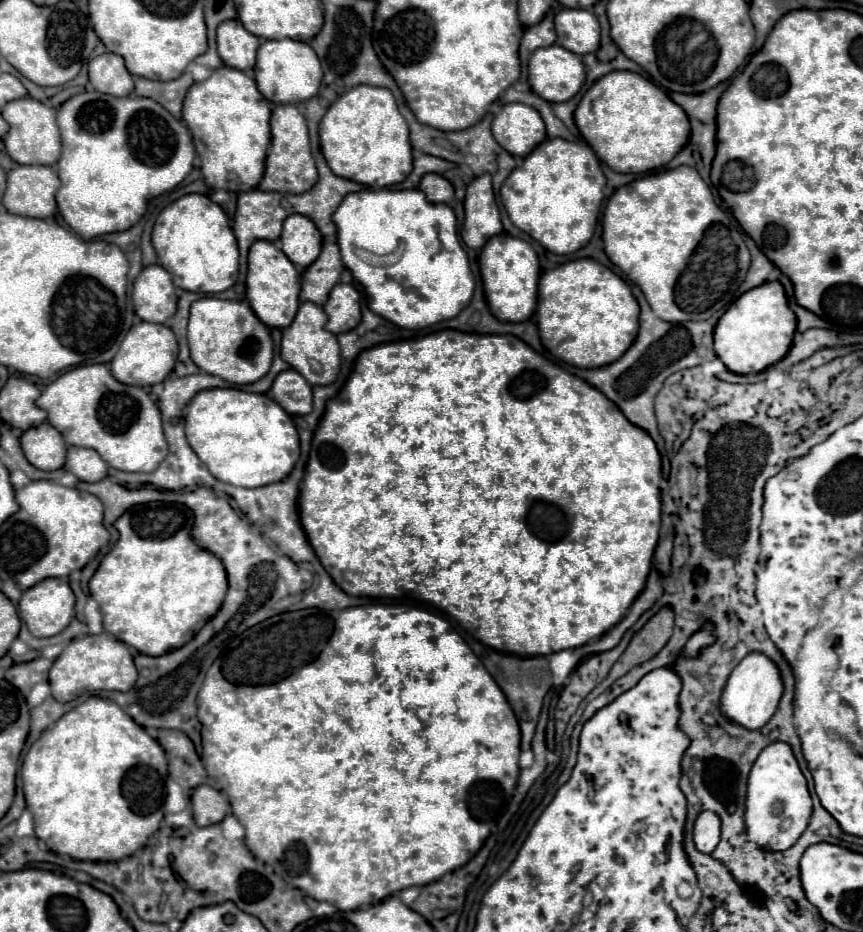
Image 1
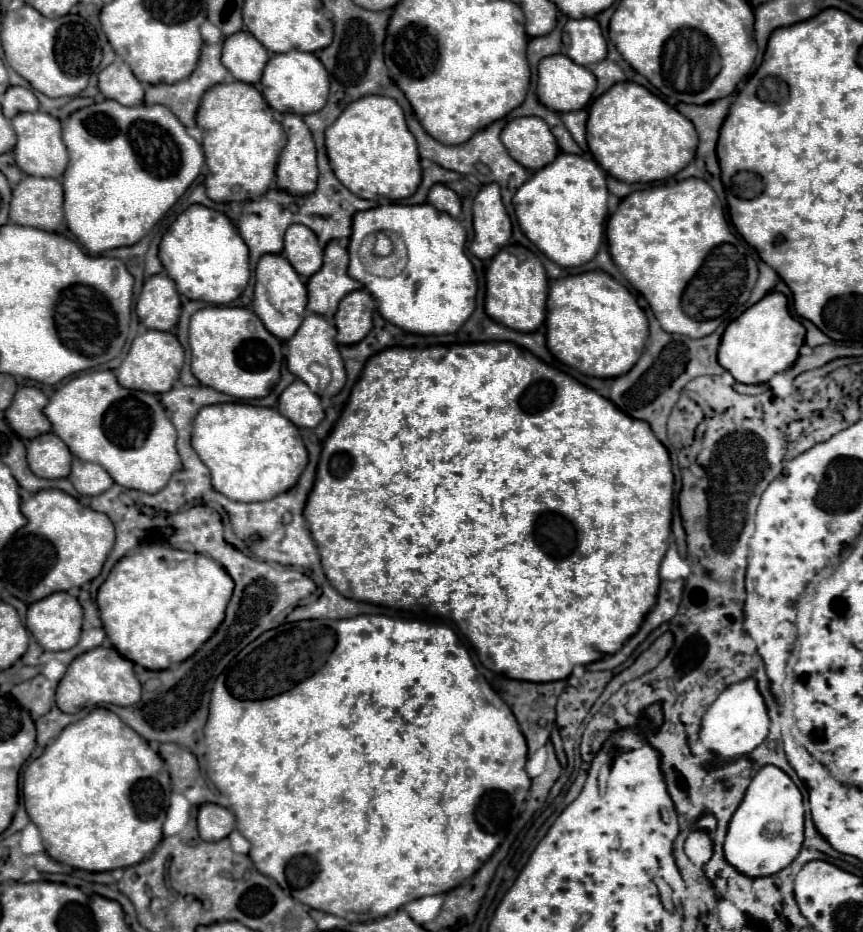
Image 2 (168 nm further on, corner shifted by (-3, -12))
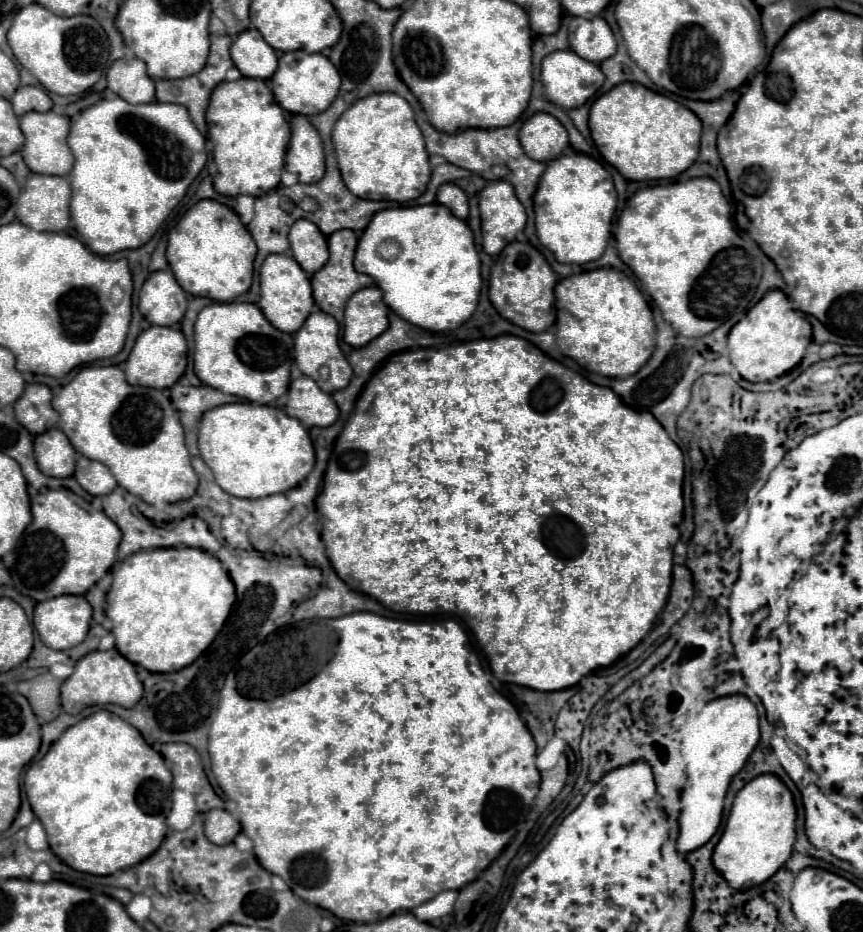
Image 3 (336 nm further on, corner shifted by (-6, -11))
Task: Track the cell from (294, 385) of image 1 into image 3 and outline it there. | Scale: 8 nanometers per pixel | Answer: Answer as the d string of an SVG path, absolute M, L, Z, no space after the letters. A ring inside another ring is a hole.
M307 375L291 381L287 405L283 409L287 415L299 419L305 427L329 427L339 417L339 407L331 395L323 393Z

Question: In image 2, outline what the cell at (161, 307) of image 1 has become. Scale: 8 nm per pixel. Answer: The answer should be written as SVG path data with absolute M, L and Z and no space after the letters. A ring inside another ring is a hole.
M164 274L150 276L136 300L136 314L146 328L168 332L178 324L180 294Z

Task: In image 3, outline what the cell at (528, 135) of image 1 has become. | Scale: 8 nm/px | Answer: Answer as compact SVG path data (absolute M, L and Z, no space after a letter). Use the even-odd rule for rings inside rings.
M535 113L523 123L519 141L525 153L535 161L549 161L569 147L565 127L561 127L561 123L553 119L553 115L545 113Z

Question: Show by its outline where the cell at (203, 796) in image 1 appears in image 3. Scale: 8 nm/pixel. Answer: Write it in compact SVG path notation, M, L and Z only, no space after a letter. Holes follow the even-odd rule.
M211 809L205 813L205 835L215 845L233 843L235 835L241 831L239 821L225 809Z

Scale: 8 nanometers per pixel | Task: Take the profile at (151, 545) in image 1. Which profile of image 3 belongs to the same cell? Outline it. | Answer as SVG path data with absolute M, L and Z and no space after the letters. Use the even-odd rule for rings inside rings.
M169 547L133 553L111 571L113 583L107 593L107 617L113 623L115 647L131 663L151 673L171 673L193 663L221 631L235 604L235 587L221 563L203 549Z

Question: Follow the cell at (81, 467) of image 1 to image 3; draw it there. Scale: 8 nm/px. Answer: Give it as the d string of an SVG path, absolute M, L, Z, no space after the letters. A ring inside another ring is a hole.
M79 457L73 477L89 495L107 495L117 487L117 481L111 475L109 467L87 457Z

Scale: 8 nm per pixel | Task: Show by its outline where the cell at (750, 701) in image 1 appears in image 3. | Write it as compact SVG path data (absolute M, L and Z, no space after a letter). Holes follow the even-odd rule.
M745 695L719 697L709 701L699 715L687 723L683 735L683 759L687 787L681 791L677 851L689 853L705 845L717 831L723 813L723 799L731 779L741 771L759 741L759 717L755 705Z

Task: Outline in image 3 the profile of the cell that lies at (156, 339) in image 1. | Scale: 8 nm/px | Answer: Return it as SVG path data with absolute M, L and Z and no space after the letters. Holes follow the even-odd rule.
M153 325L137 337L125 361L125 375L127 375L127 383L153 387L153 389L167 389L183 375L185 365L187 365L187 341L183 333L173 327Z

